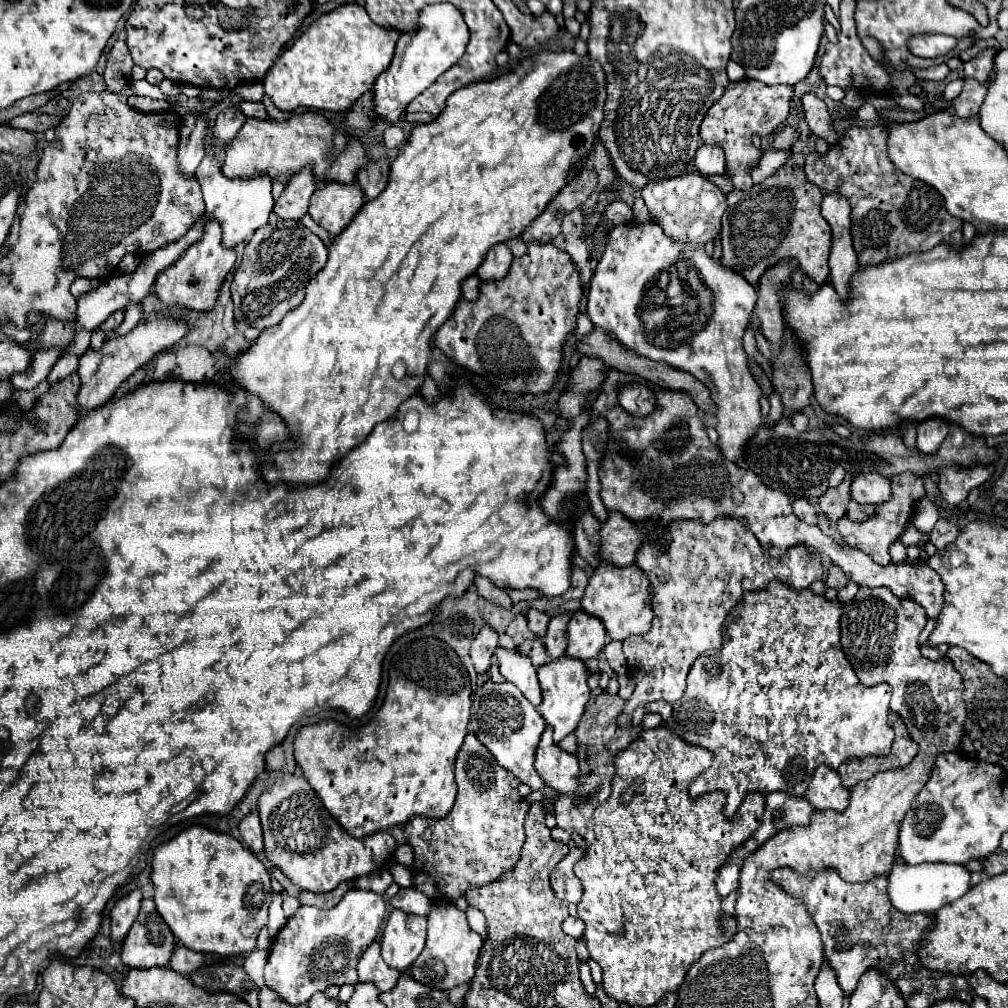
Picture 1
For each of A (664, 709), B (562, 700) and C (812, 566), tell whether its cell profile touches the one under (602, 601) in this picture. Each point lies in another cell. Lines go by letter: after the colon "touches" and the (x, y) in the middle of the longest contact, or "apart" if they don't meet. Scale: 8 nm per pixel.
A: apart
B: apart
C: touches (652, 612)

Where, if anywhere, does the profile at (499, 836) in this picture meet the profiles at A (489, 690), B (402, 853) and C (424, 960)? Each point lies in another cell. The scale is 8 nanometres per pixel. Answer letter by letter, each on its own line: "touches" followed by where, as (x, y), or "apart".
A: touches (495, 758)
B: touches (412, 851)
C: touches (444, 902)

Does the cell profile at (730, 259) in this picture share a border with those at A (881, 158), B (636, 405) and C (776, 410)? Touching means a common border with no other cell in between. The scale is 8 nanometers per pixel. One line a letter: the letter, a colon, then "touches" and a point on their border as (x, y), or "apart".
A: touches (808, 178)
B: apart
C: apart

